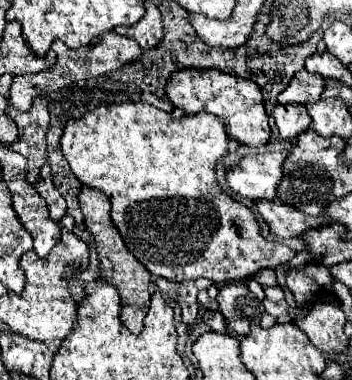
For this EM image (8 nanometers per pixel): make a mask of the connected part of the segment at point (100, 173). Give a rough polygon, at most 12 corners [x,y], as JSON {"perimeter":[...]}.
{"perimeter":[[147,103],[67,121],[155,277],[243,281],[295,251],[215,165],[223,123]]}

